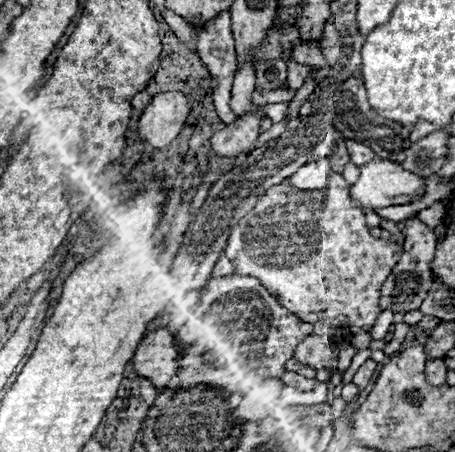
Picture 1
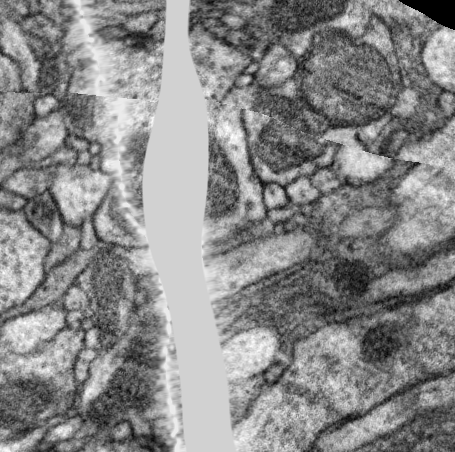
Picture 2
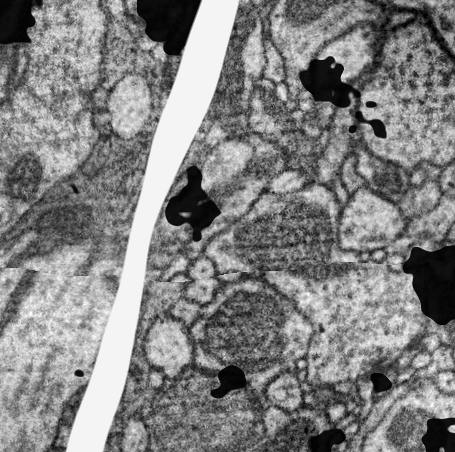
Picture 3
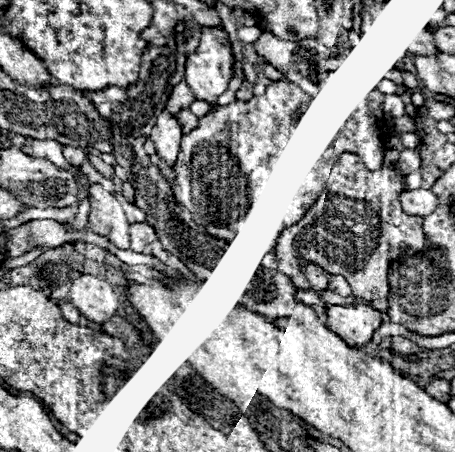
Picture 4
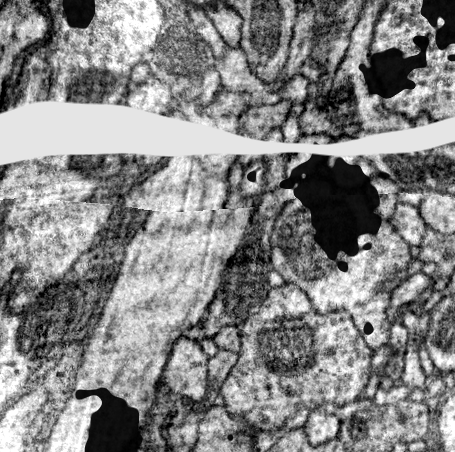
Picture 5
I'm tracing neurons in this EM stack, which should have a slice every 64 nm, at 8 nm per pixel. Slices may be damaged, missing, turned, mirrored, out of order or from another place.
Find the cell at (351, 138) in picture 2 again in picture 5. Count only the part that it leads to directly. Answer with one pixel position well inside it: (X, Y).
(187, 373)

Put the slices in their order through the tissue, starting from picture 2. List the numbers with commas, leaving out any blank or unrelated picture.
2, 3, 1, 4, 5

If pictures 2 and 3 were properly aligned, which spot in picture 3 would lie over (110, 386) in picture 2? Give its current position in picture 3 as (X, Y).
(241, 57)

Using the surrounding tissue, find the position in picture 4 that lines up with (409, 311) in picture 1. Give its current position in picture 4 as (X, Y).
(343, 36)

